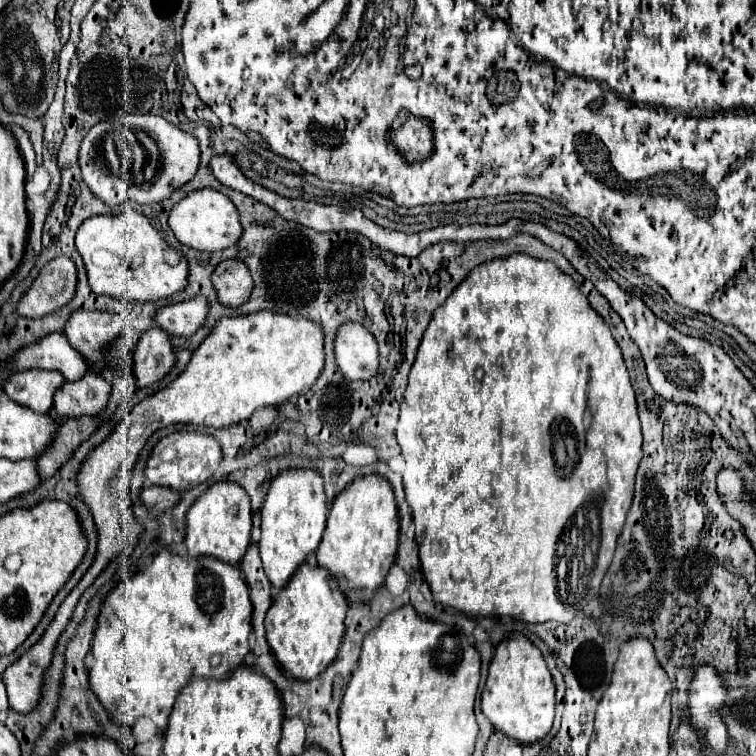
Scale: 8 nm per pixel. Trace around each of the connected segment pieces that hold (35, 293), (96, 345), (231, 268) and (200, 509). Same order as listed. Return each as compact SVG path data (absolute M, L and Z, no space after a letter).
M56 257L42 267L36 281L22 295L16 313L38 319L64 307L76 291L76 267L66 257Z
M74 311L64 325L64 335L78 353L90 357L90 353L110 345L126 329L128 323L118 313Z
M234 259L222 261L212 277L210 277L218 303L224 307L240 307L250 297L250 273L246 273L246 265Z
M218 481L208 487L186 513L186 549L192 557L212 555L230 565L238 565L250 545L252 509L250 497L234 481Z

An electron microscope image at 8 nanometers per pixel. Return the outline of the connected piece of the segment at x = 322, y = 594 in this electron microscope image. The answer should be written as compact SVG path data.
M302 563L290 577L286 587L282 587L266 613L266 641L278 659L278 663L294 679L310 681L318 677L336 657L342 635L344 635L344 615L348 601L338 587L332 585L332 573L322 567L310 567Z

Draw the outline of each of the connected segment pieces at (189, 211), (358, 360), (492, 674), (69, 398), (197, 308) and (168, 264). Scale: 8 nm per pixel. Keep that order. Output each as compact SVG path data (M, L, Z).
M200 189L200 191L192 191L186 197L182 197L172 207L168 225L174 233L174 237L184 247L190 247L196 251L206 251L206 253L228 249L242 235L242 229L238 225L238 211L234 209L234 203L214 189Z
M344 323L334 337L334 359L346 381L370 379L378 369L378 345L358 323Z
M510 631L510 635L500 641L494 651L482 693L482 713L510 739L516 739L520 743L536 743L552 727L554 705L556 697L552 675L544 663L540 649L524 635Z
M86 373L78 381L66 381L54 395L54 411L60 417L96 417L110 401L112 385L104 377Z
M202 295L172 303L156 313L156 325L170 337L188 337L200 329L208 315L208 303Z
M130 205L116 217L98 215L86 219L76 233L76 251L86 265L88 285L96 295L142 303L166 299L186 287L186 259L168 247L150 221Z

